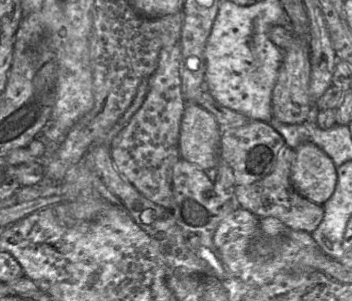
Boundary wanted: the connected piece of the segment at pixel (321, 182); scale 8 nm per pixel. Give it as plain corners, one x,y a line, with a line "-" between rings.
300,144
290,170
290,182
302,197
323,205
333,194
336,182
336,166
316,145

